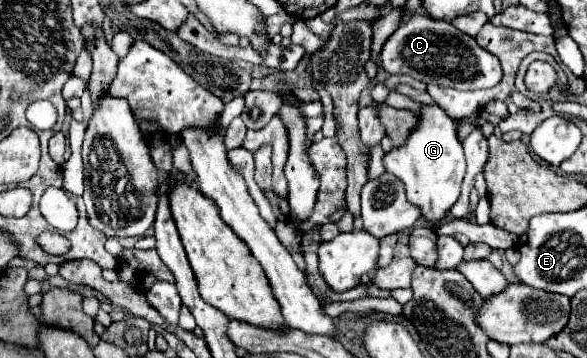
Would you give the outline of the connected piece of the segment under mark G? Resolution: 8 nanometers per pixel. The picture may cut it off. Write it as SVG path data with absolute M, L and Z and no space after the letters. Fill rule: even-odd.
M424 106L420 114L420 124L412 130L402 148L394 148L384 156L384 166L404 184L408 202L418 206L430 224L438 224L458 200L466 160L462 144L456 138L456 124L448 118L448 114L438 106Z

